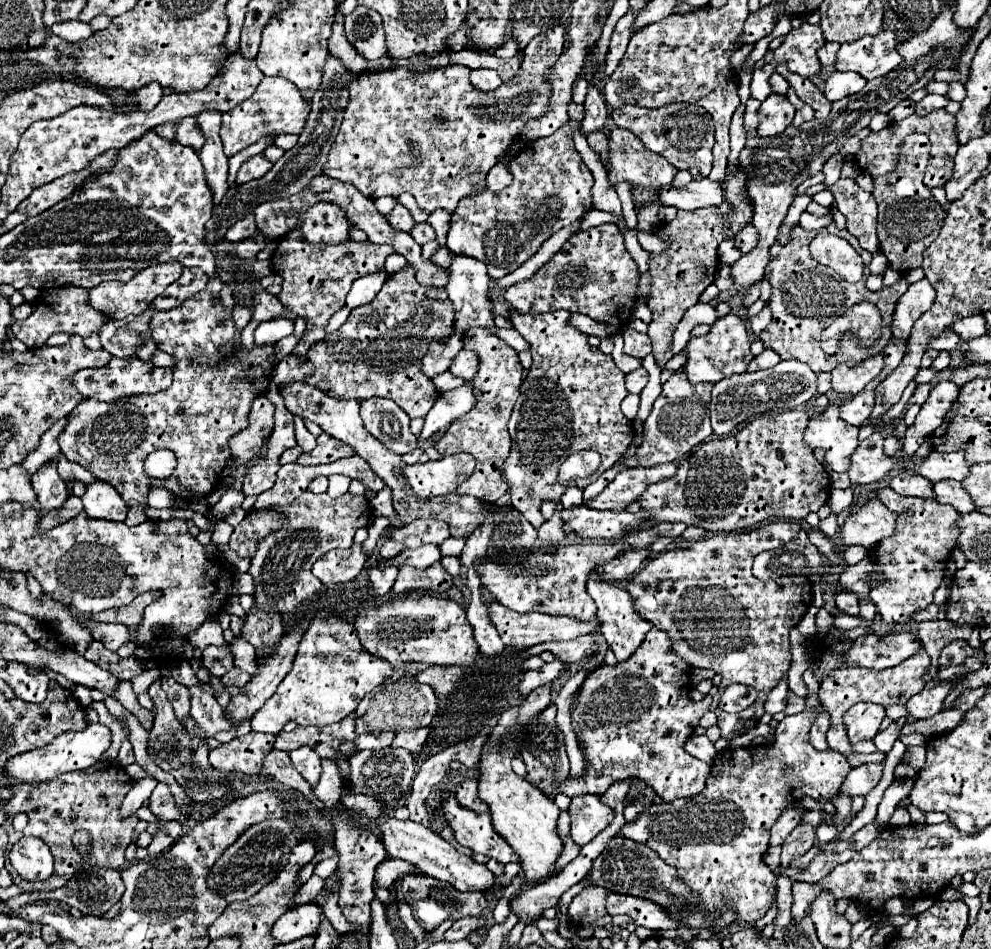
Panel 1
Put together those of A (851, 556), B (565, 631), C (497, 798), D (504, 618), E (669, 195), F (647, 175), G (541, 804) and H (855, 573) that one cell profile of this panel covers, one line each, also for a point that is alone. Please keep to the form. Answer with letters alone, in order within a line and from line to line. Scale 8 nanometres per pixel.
A
B D
C G
E
F
H

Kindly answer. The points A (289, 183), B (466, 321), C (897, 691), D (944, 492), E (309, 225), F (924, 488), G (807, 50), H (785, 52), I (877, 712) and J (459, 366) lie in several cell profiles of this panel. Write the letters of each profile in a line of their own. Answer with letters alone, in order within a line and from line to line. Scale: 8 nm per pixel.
A
B
C
D
E
F
G H
I
J

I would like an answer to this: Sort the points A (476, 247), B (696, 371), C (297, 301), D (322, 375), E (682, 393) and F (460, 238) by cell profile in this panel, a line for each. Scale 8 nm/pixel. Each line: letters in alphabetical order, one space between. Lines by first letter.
A F
B
C
D
E

